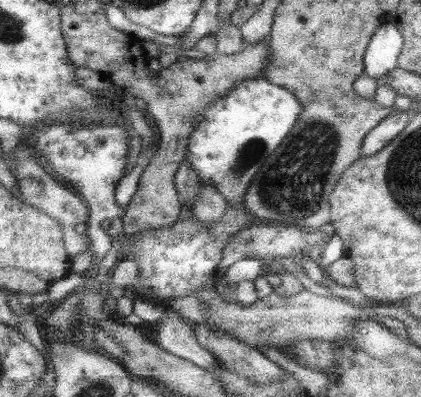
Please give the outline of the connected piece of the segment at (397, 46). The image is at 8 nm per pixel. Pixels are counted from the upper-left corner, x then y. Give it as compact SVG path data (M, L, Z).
M392 20L385 22L371 35L363 53L363 76L377 78L396 66L402 47L402 36Z

